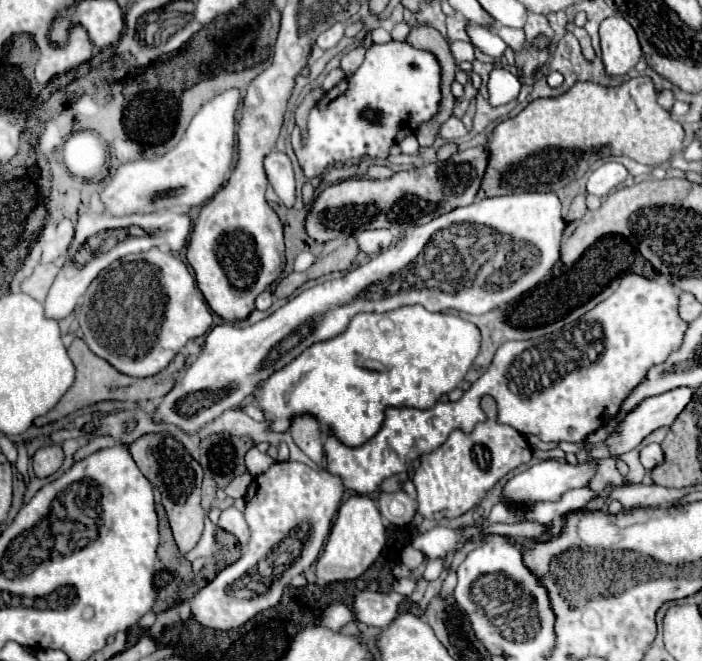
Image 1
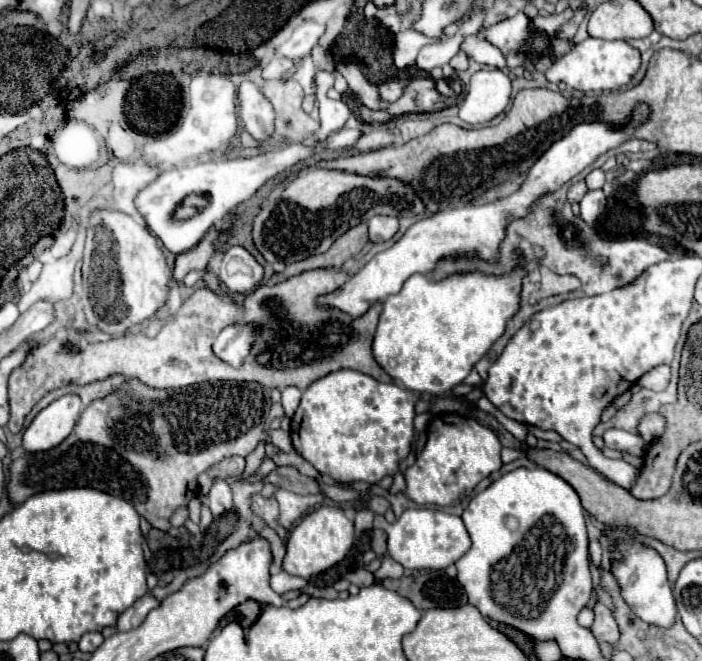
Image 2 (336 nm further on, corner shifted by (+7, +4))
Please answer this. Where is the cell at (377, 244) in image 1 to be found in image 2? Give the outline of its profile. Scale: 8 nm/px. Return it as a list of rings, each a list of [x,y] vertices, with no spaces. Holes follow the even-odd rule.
[[[375,216],[369,220],[369,240],[371,242],[385,242],[391,240],[399,228],[399,220],[391,216]]]

